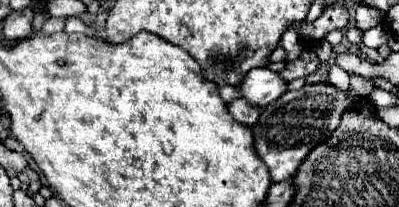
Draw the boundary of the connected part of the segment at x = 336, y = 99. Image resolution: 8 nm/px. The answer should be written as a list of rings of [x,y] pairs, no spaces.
[[[319,82],[319,84],[305,84],[301,90],[285,92],[283,96],[279,96],[279,100],[265,106],[261,110],[257,124],[253,126],[253,140],[257,156],[269,168],[271,182],[289,180],[293,172],[297,172],[307,152],[319,142],[323,142],[337,128],[341,112],[349,108],[349,104],[353,104],[355,100],[357,92],[353,90],[341,92],[327,82]]]

